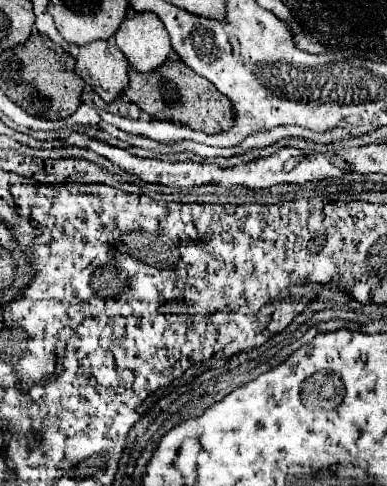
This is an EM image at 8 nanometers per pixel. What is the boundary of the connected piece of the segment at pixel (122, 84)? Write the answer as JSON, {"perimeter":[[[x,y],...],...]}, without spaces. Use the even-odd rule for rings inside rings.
{"perimeter":[[[107,39],[79,47],[75,73],[103,99],[113,101],[127,87],[127,57]]]}

